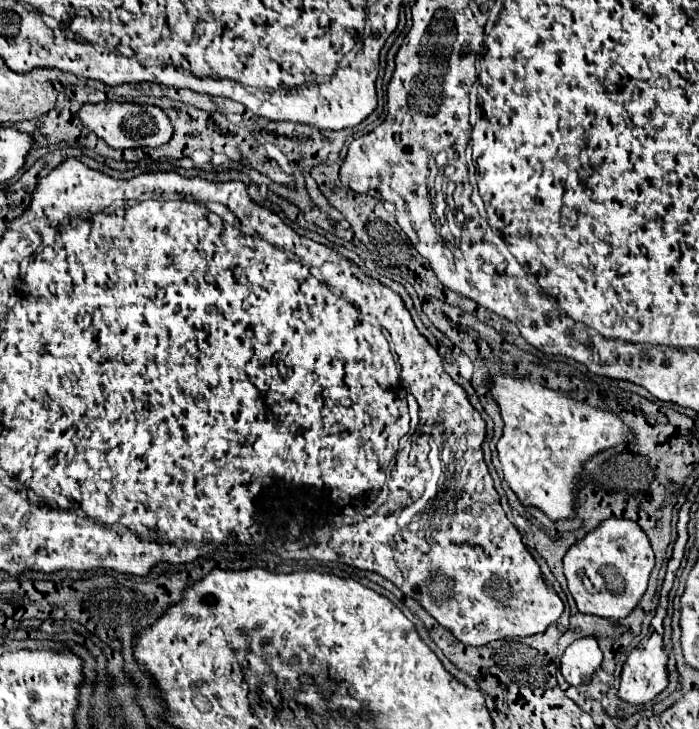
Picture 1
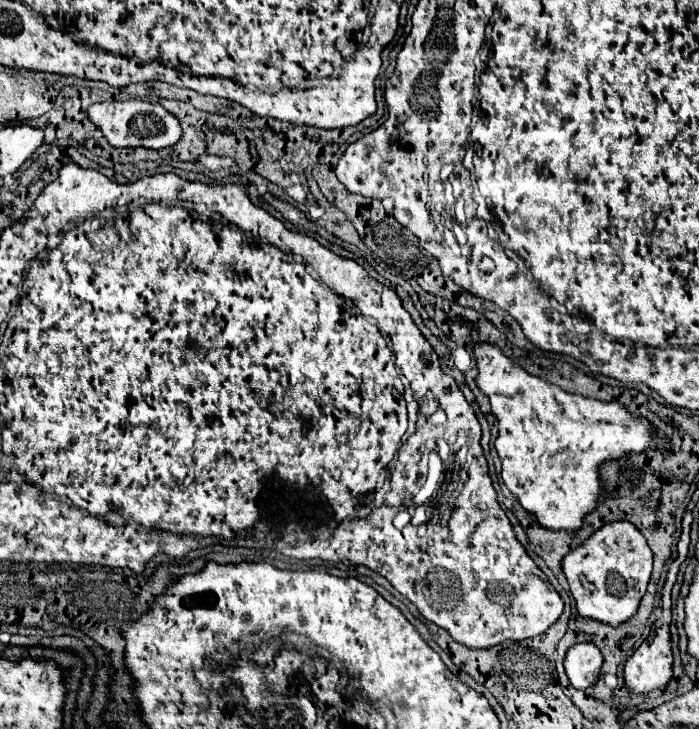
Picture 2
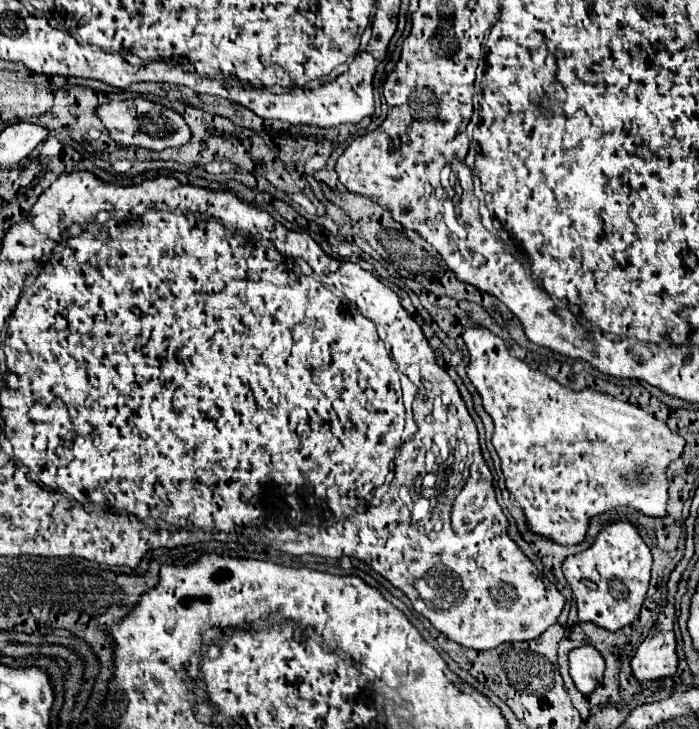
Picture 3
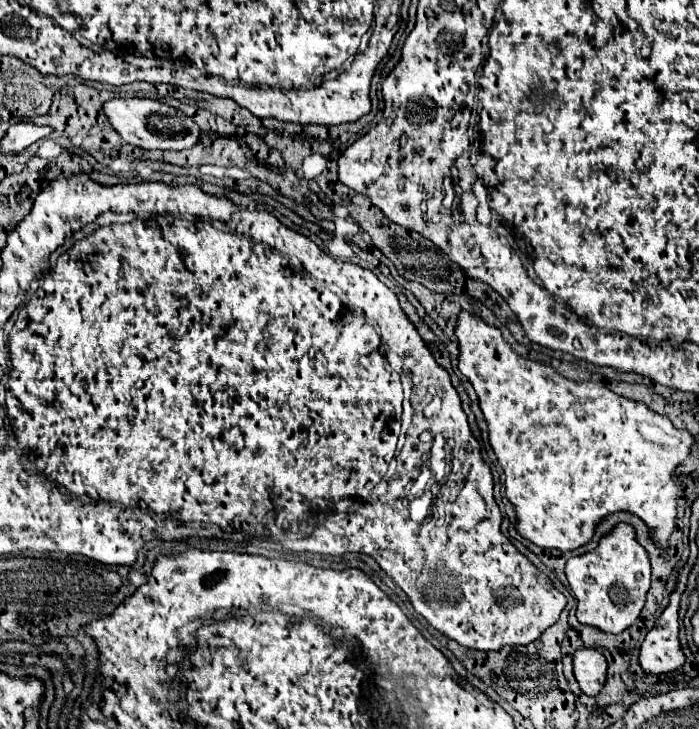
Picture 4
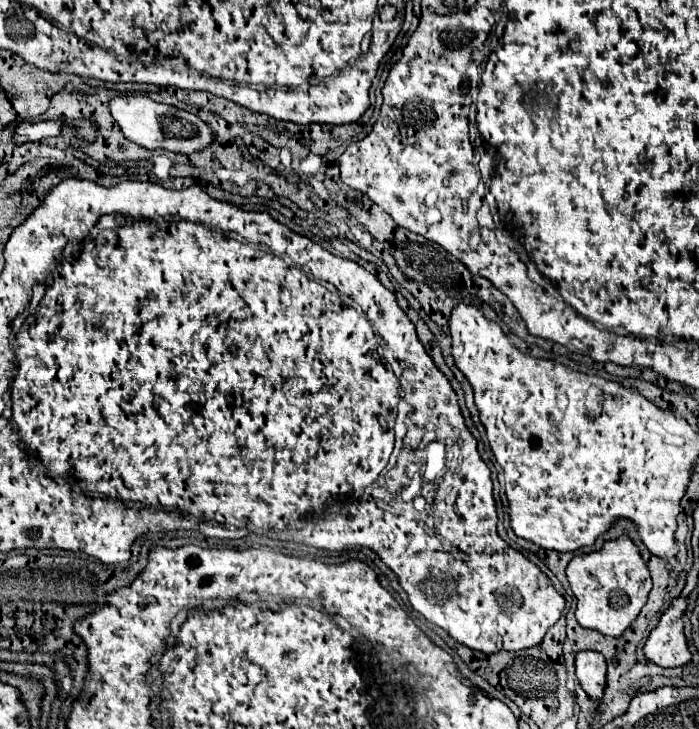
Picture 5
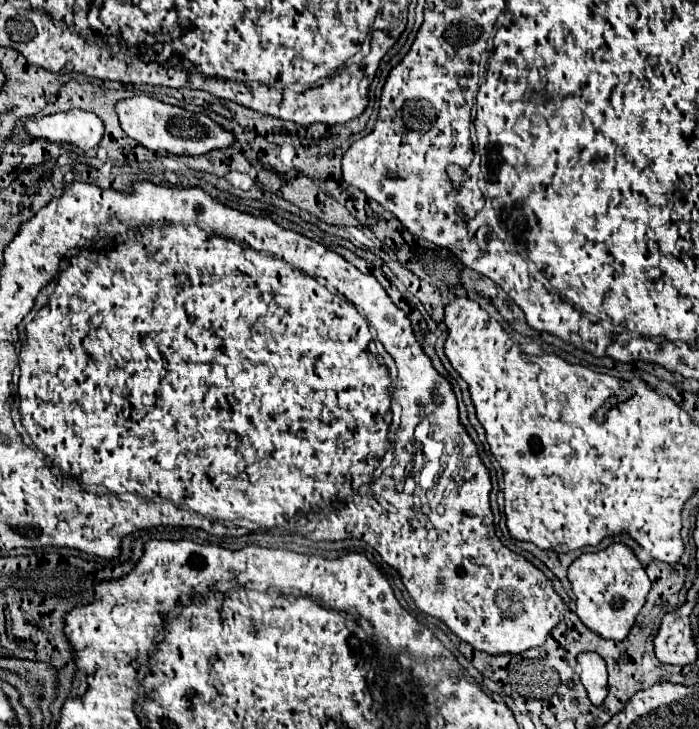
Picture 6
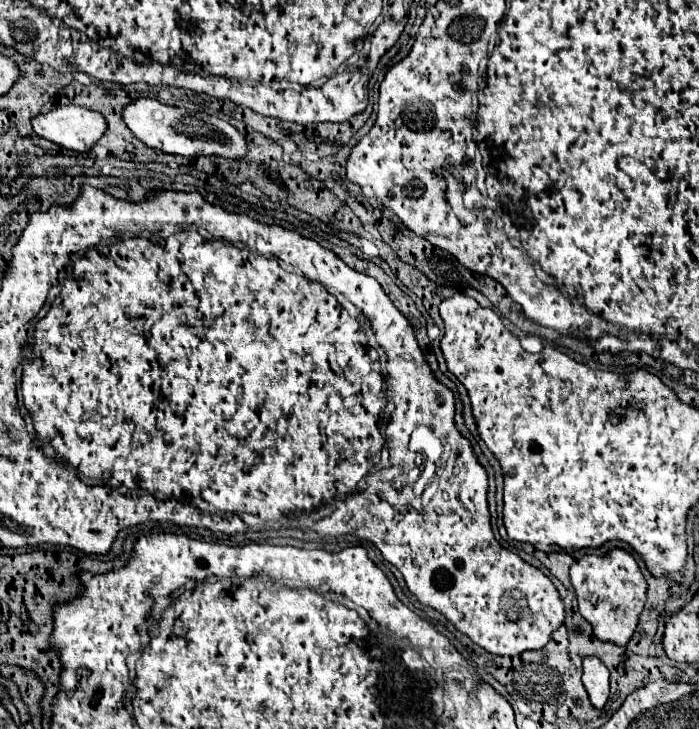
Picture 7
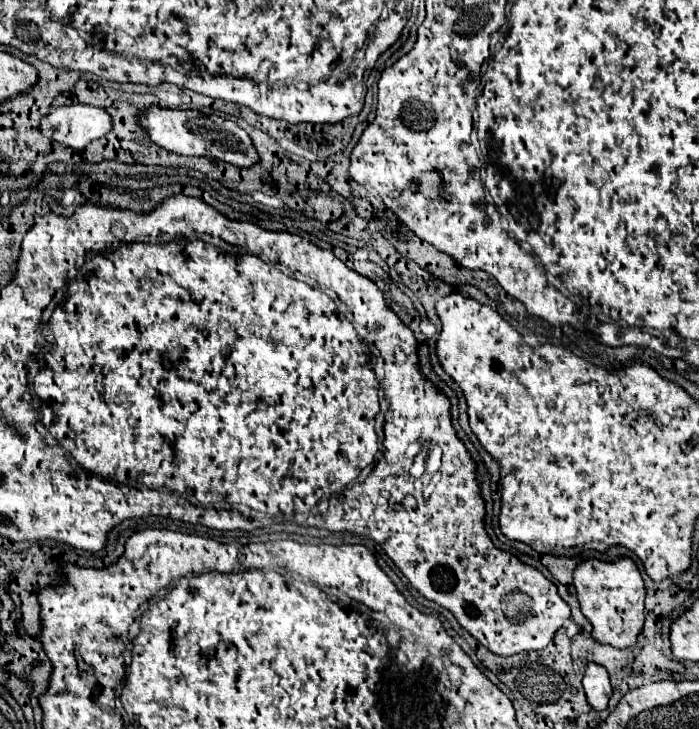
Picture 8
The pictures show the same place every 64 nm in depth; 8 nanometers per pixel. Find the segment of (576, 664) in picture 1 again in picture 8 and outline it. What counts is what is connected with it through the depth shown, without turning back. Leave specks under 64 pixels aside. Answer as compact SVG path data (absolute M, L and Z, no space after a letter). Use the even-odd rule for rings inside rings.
M588 662L582 684L584 684L584 692L586 692L586 698L588 698L588 704L594 710L604 710L608 706L610 696L612 696L612 688L610 688L610 680L608 680L606 668L596 664L596 662Z

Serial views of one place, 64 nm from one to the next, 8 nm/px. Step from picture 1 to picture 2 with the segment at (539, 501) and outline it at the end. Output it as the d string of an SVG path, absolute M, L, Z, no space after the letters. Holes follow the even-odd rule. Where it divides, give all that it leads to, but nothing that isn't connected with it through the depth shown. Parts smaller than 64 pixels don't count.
M476 344L474 356L478 362L478 388L490 398L492 414L500 422L500 434L494 446L504 466L504 484L512 494L516 494L518 502L546 528L570 532L580 528L582 518L596 506L596 500L600 498L598 466L606 458L620 458L626 452L640 452L650 444L658 444L658 448L670 448L660 432L652 432L644 418L632 416L618 402L604 404L594 398L568 394L542 378L530 376L526 370L506 358L496 346Z

